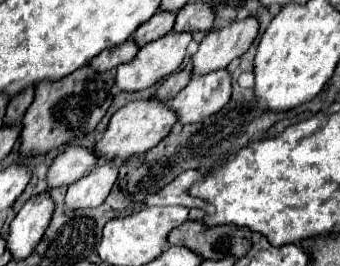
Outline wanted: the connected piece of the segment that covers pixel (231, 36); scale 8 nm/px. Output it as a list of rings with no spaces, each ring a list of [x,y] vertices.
[[[254,17],[226,25],[224,29],[210,31],[198,51],[192,55],[192,75],[204,75],[226,69],[228,63],[248,51],[258,35],[258,21]]]

